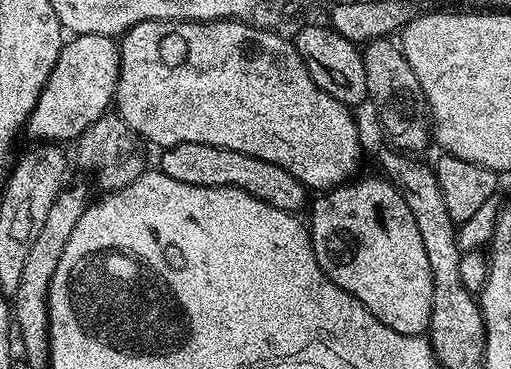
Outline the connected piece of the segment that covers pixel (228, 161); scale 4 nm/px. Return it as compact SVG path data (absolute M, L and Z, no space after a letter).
M201 143L168 145L160 153L163 154L159 157L158 172L169 175L169 179L177 179L177 183L189 183L197 187L232 185L259 201L269 203L269 207L277 207L281 211L296 215L302 214L302 209L304 212L308 208L307 186L301 184L289 171L285 171L285 167L274 165L265 159Z

